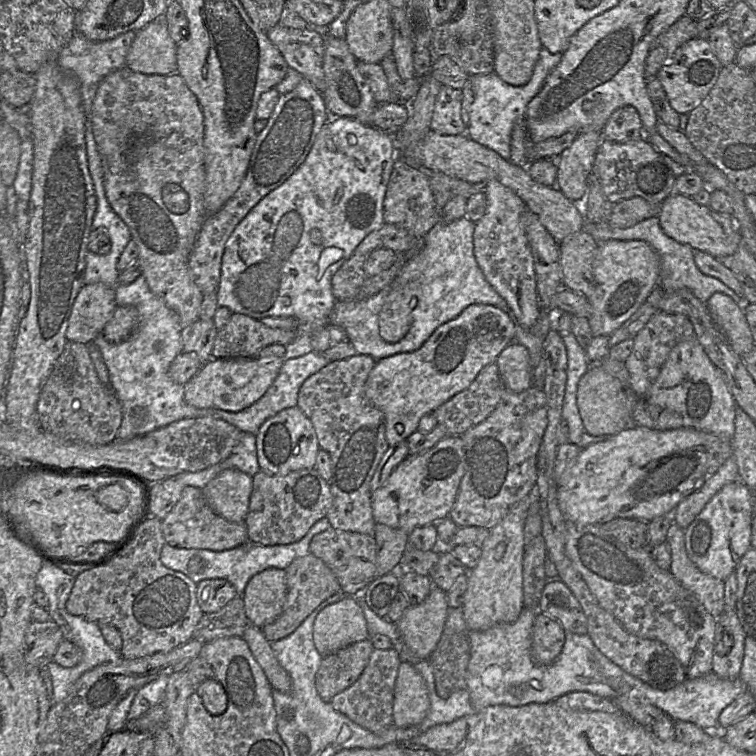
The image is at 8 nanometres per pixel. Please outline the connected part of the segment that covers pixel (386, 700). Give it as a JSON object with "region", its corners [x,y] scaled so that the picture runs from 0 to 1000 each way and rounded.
{"region":[[[495,857],[488,876],[468,905],[444,918],[435,930],[447,942],[481,964],[504,970],[519,959],[521,911],[530,870],[521,858]]]}

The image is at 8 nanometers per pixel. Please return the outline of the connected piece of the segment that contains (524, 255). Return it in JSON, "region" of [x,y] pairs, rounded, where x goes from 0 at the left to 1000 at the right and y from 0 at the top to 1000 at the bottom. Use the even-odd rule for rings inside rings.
{"region":[[[659,238],[642,241],[639,254],[644,274],[630,296],[626,310],[627,337],[643,370],[669,398],[681,427],[704,433],[714,414],[709,378],[709,361],[702,328],[690,298],[690,283],[697,275],[690,263]]]}

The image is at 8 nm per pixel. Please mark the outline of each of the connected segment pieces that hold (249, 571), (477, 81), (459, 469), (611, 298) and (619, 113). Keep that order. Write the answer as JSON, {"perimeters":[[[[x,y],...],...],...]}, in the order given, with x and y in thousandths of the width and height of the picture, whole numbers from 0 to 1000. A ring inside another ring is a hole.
{"perimeters":[[[[430,683],[415,692],[409,702],[396,716],[389,718],[347,721],[328,716],[321,721],[295,729],[259,725],[247,726],[226,722],[222,718],[218,718],[213,726],[212,742],[218,750],[241,757],[258,771],[270,766],[299,766],[310,775],[315,788],[319,788],[333,762],[353,751],[369,751],[377,754],[390,738],[409,731],[411,713],[418,706],[431,702],[437,697],[435,688]]],[[[716,65],[701,107],[692,114],[679,114],[655,97],[622,99],[620,107],[627,120],[627,134],[622,143],[622,159],[616,177],[634,190],[653,198],[667,210],[676,204],[676,176],[680,164],[694,155],[700,135],[713,123],[722,102],[739,85],[743,70],[730,71]]],[[[590,577],[565,597],[556,599],[553,602],[541,602],[520,622],[520,624],[517,626],[509,640],[501,647],[492,651],[491,669],[496,692],[509,693],[517,698],[533,701],[540,706],[550,697],[562,696],[566,693],[578,693],[587,685],[594,684],[594,679],[603,661],[608,638],[614,628],[614,624],[615,624],[615,598],[610,577]]],[[[804,317],[794,321],[784,356],[786,386],[778,396],[783,414],[778,421],[784,446],[806,444],[821,433],[854,398],[872,376],[873,340],[849,317]]],[[[825,140],[813,146],[803,159],[796,173],[796,184],[827,189],[852,181],[851,164],[837,140]]]]}

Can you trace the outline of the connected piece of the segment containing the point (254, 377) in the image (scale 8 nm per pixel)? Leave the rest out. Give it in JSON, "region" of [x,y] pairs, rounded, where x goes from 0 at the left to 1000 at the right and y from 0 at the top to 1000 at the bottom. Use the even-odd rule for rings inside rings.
{"region":[[[279,474],[243,509],[245,530],[261,540],[319,544],[343,529],[366,499],[378,474]]]}

